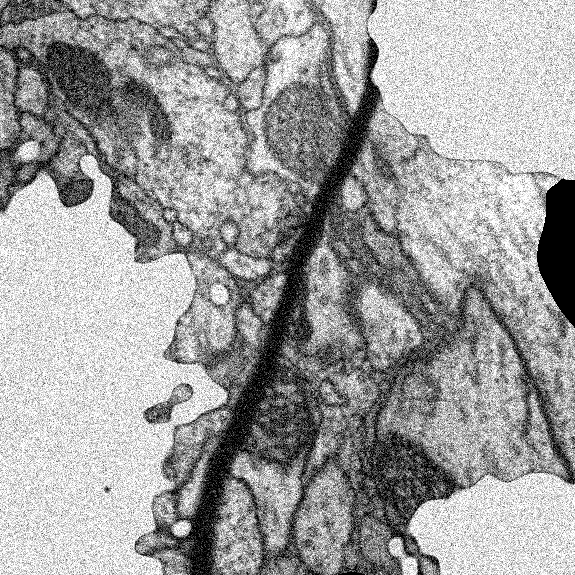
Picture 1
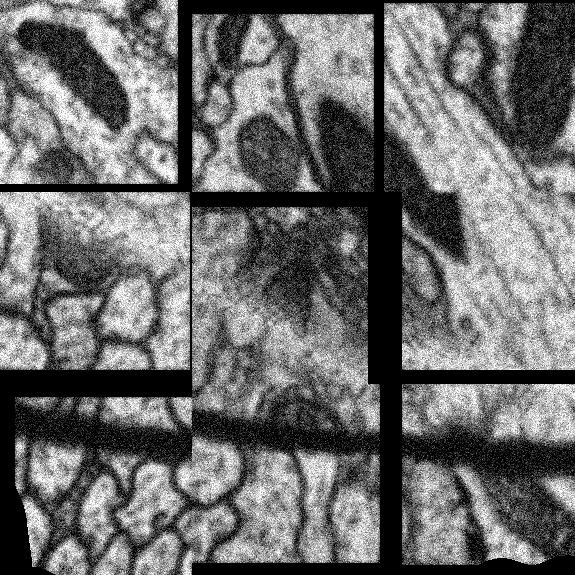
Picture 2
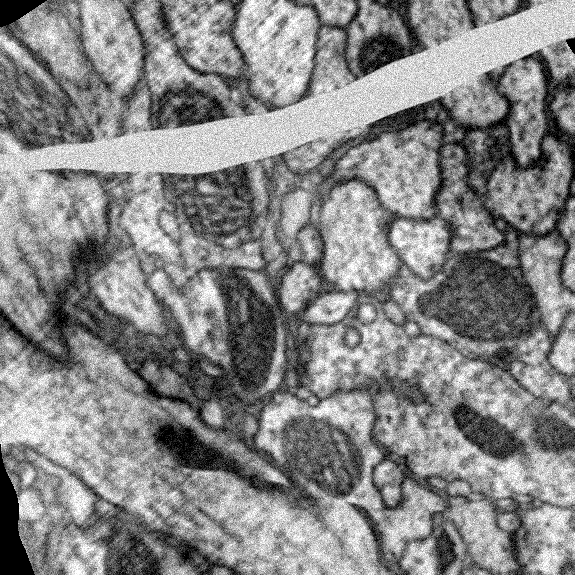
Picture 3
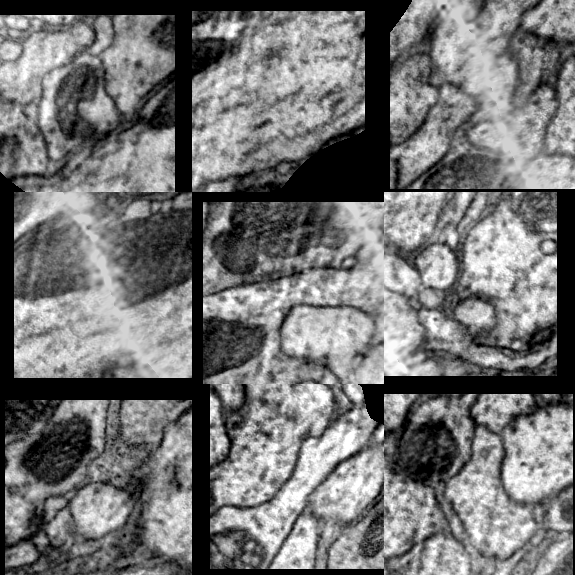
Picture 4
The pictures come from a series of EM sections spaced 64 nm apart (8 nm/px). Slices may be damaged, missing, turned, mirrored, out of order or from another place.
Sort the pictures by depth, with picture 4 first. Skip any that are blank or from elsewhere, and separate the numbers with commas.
4, 2, 3, 1

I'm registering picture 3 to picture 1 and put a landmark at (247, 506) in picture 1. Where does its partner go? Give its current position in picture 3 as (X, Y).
(190, 49)

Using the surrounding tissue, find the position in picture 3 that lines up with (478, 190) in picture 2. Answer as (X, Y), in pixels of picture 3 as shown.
(164, 483)

